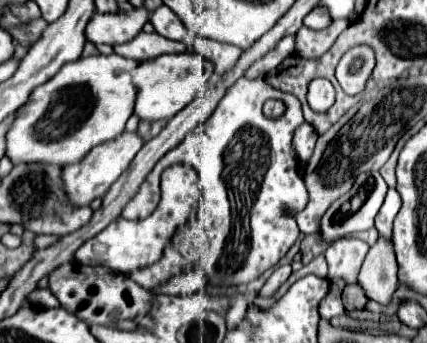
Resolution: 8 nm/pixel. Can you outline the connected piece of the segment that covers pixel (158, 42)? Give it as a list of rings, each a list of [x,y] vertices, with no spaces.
[[[141,32],[141,34],[137,34],[131,42],[113,46],[113,50],[115,50],[115,54],[125,56],[125,58],[149,60],[149,58],[155,58],[155,56],[161,56],[161,54],[185,52],[187,48],[185,48],[181,42],[175,42],[175,40],[169,40],[169,38],[159,36],[157,32],[155,32],[155,34]]]

